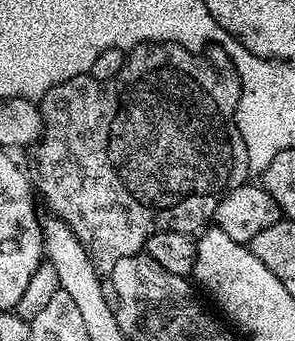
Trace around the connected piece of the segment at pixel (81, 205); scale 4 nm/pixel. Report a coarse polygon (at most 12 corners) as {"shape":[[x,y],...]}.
{"shape":[[142,42],[40,100],[99,275],[251,177],[229,58]]}

